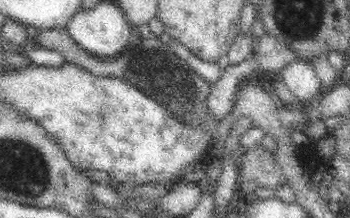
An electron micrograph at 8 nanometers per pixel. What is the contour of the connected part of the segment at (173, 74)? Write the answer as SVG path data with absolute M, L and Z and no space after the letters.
M65 28L41 31L39 36L34 39L37 39L39 47L55 50L68 63L94 74L120 78L135 86L140 92L161 104L174 119L178 120L178 123L186 125L190 129L206 125L213 120L208 111L208 105L206 105L211 96L212 84L156 36L143 39L137 47L126 48L118 56L110 59L100 59L84 51L84 48L70 38Z

